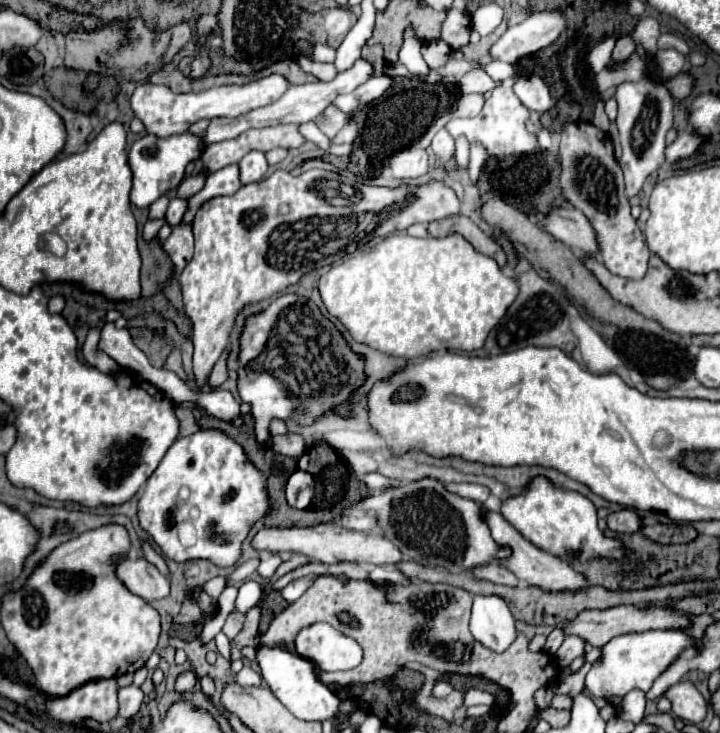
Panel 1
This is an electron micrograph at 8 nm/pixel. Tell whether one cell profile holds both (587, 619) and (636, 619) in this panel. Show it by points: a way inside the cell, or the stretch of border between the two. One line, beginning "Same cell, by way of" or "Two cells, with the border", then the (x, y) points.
Same cell, by way of (611, 615)

